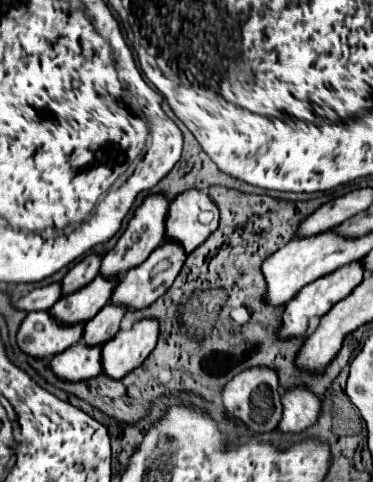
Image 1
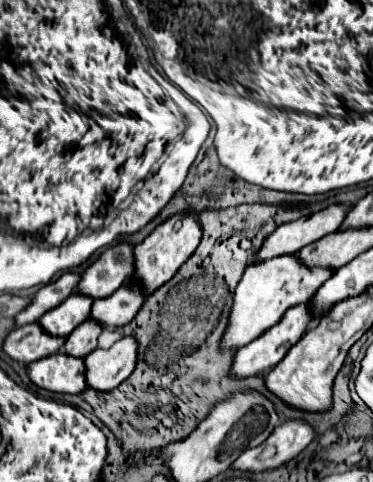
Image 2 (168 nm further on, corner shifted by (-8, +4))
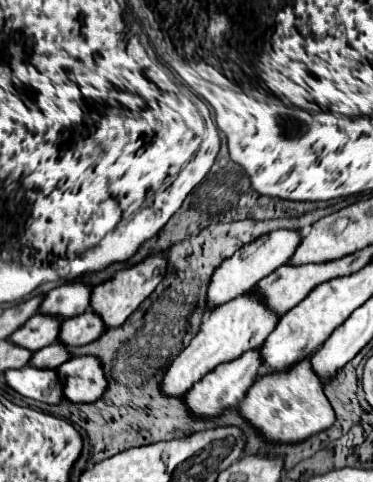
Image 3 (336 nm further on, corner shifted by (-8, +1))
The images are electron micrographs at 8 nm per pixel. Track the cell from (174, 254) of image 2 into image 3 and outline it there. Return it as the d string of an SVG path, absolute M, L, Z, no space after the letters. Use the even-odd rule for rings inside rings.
M160 253L160 255L154 255L154 257L148 257L146 261L130 267L130 269L122 269L116 273L114 279L106 281L106 283L100 283L92 289L92 297L90 297L90 311L96 313L102 321L104 321L104 327L106 329L112 329L112 327L118 327L124 323L124 319L128 319L128 315L132 311L138 309L138 305L156 289L156 285L162 281L164 277L164 271L166 271L166 253Z

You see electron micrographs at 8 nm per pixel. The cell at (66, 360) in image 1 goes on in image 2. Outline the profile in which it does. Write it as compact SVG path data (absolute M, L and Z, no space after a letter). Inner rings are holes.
M58 352L32 362L28 368L32 382L40 388L66 394L80 394L86 388L82 358L72 358L70 354Z

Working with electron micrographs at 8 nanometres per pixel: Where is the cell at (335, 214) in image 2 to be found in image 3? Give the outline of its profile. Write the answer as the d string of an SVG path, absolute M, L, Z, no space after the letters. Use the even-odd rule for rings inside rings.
M280 229L280 231L272 231L264 237L258 237L256 241L238 249L232 257L228 257L228 261L222 261L222 265L218 265L216 271L212 273L210 285L206 291L206 309L212 311L212 309L248 293L256 285L256 281L260 281L260 277L266 277L268 273L272 273L274 269L284 265L288 261L288 257L294 253L294 249L298 247L298 243L300 243L298 231Z

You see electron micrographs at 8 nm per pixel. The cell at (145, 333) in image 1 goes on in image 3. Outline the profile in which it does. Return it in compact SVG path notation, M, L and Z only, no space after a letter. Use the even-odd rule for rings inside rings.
M74 357L56 367L64 381L64 397L70 403L92 403L106 389L106 377L96 357Z

